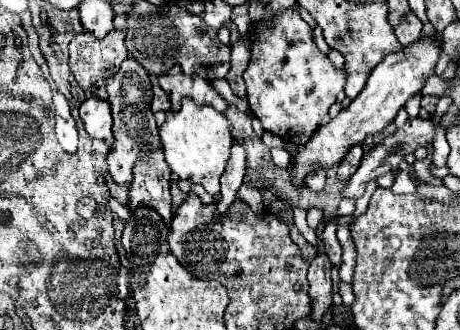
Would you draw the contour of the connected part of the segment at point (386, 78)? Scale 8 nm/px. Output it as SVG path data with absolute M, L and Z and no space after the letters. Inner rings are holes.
M419 39L411 47L405 47L401 53L387 55L369 75L363 91L351 101L349 109L341 109L337 117L331 117L327 125L321 125L309 143L297 145L297 151L291 159L293 165L293 185L305 185L305 177L319 171L331 169L337 165L351 145L361 143L367 135L375 135L383 131L397 115L397 111L405 105L409 97L413 97L425 85L425 79L433 75L435 63L441 55L439 39Z

